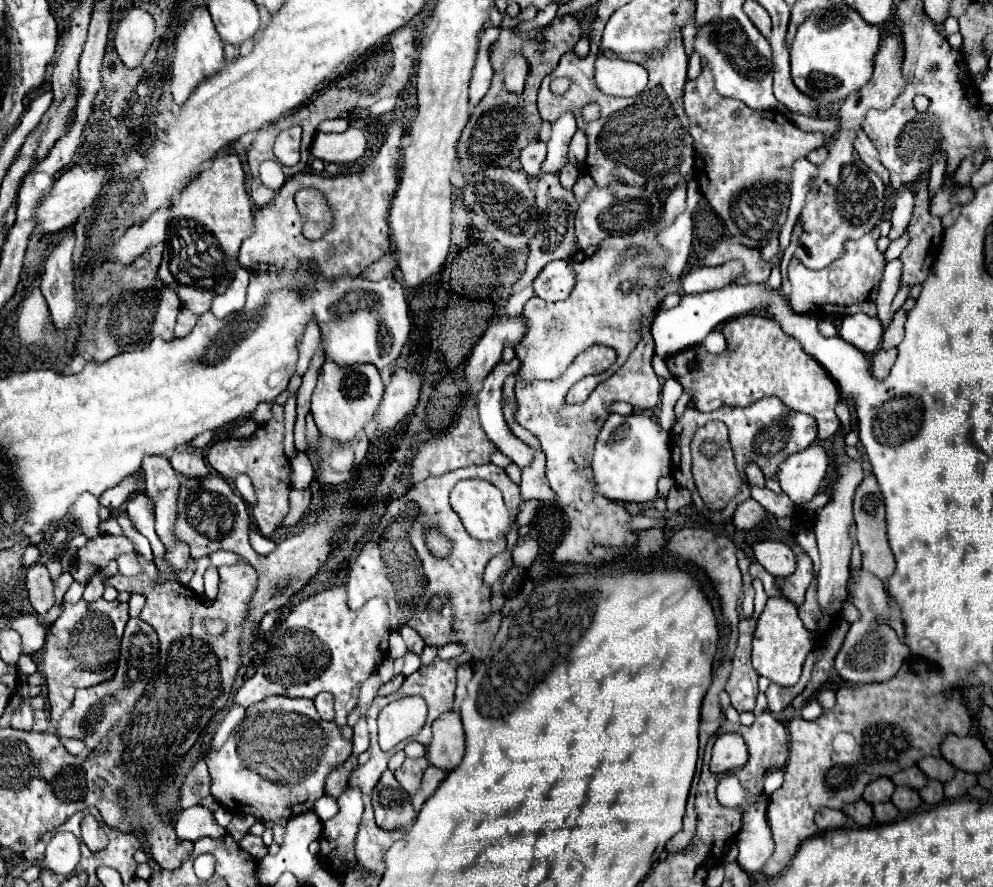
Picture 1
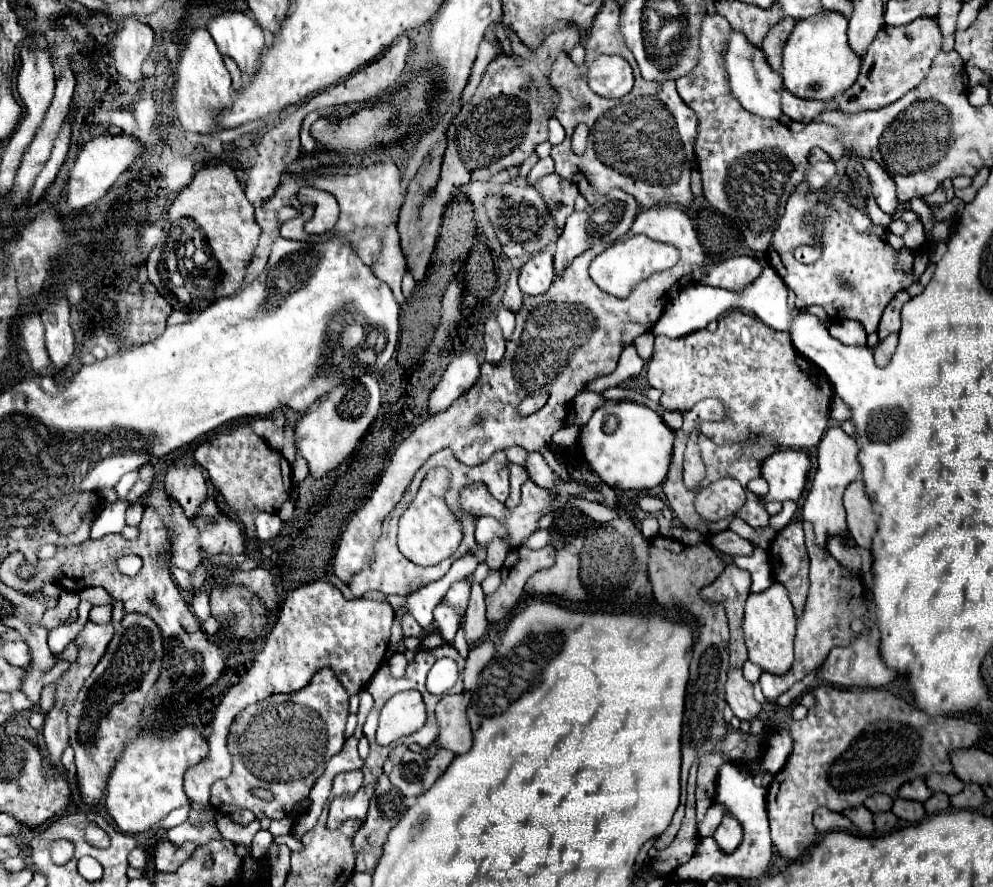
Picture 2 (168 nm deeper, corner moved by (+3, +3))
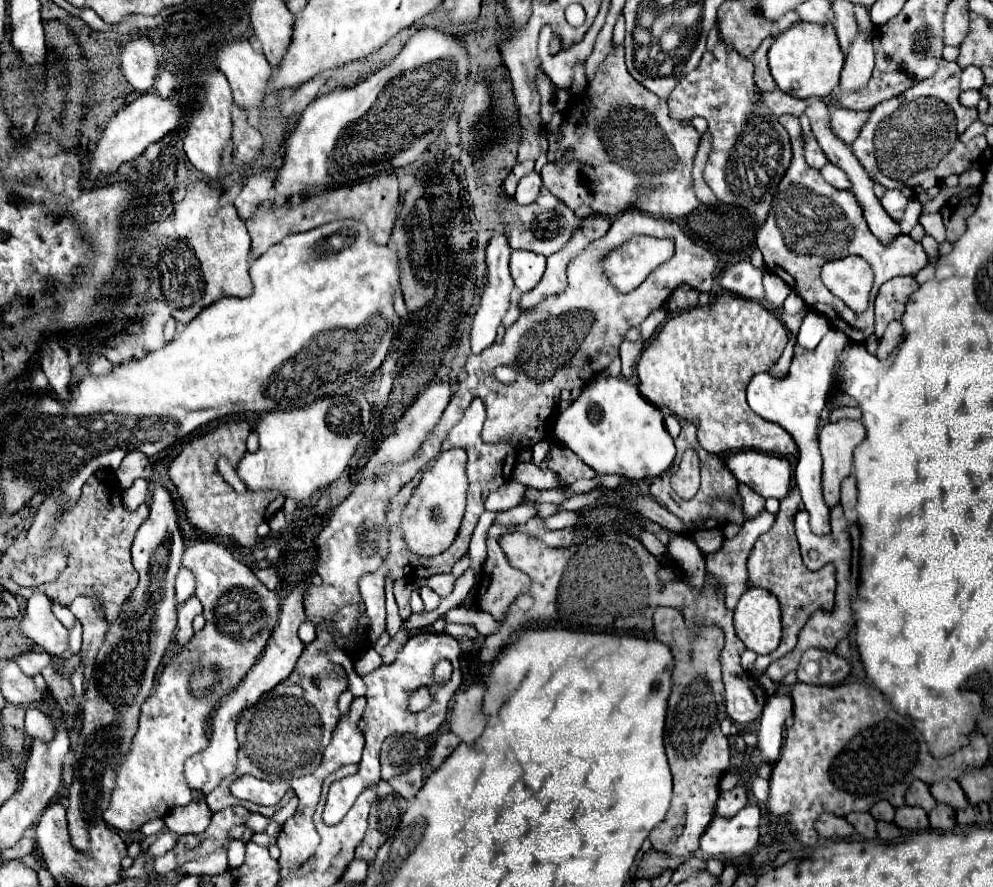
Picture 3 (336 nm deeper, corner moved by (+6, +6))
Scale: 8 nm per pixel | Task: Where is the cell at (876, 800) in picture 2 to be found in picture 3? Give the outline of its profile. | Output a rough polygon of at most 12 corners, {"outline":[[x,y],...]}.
{"outline":[[887,801],[875,803],[869,813],[877,821],[893,821],[895,809]]}

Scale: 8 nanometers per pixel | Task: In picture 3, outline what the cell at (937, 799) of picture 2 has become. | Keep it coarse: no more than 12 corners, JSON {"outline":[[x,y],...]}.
{"outline":[[937,803],[929,813],[931,827],[953,829],[955,809]]}

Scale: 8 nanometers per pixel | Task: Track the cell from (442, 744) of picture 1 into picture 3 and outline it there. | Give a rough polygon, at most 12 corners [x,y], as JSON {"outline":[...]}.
{"outline":[[483,685],[459,691],[449,731],[471,745],[485,729]]}

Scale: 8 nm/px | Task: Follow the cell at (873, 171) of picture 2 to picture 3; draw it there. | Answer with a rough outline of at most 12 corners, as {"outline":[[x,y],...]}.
{"outline":[[887,189],[883,209],[895,221],[901,219],[909,199],[899,189]]}

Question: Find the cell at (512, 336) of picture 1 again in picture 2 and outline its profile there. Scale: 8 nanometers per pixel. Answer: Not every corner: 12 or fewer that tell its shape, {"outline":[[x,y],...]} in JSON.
{"outline":[[476,350],[448,364],[428,396],[430,416],[450,408],[478,380]]}

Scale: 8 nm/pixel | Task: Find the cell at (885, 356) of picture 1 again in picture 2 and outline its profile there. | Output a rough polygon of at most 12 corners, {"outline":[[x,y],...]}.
{"outline":[[898,334],[886,338],[874,348],[878,366],[890,362]]}

